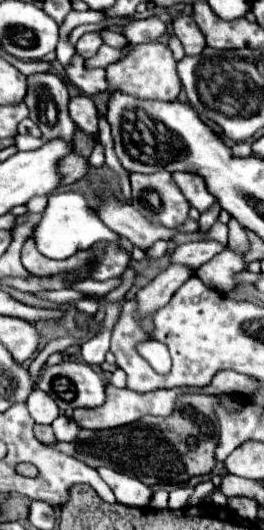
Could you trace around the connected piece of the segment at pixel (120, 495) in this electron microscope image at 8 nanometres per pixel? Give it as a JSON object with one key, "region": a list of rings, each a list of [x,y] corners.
{"region":[[[97,468],[97,472],[101,474],[101,478],[109,484],[109,488],[113,490],[117,502],[127,504],[127,506],[137,506],[137,508],[147,508],[149,500],[151,500],[151,490],[149,486],[145,486],[143,482],[123,474],[123,472],[115,472],[111,468]]]}

